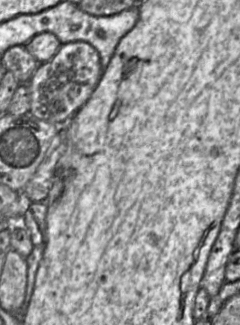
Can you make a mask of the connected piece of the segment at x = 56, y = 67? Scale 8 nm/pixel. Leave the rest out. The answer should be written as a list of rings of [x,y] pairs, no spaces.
[[[85,41],[62,44],[50,61],[39,64],[28,82],[31,92],[29,114],[52,123],[66,121],[89,100],[102,74],[99,53],[91,44]]]

